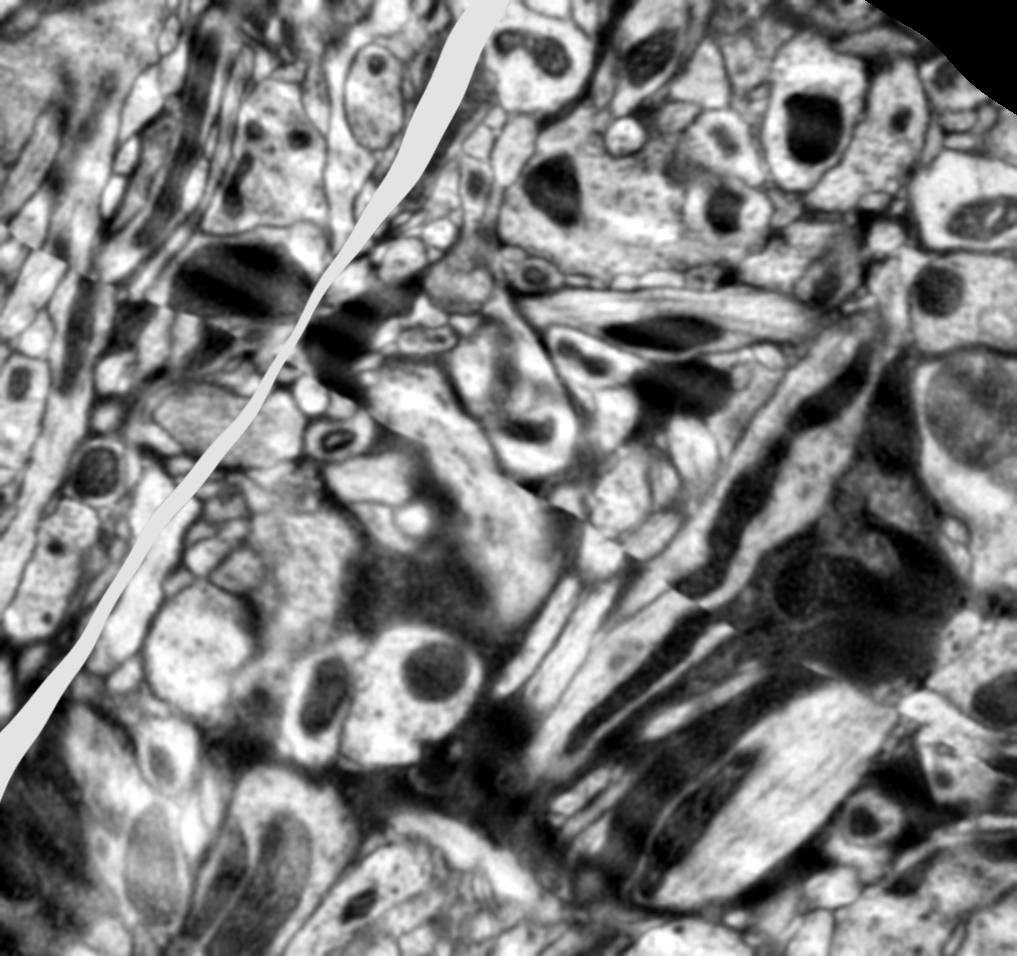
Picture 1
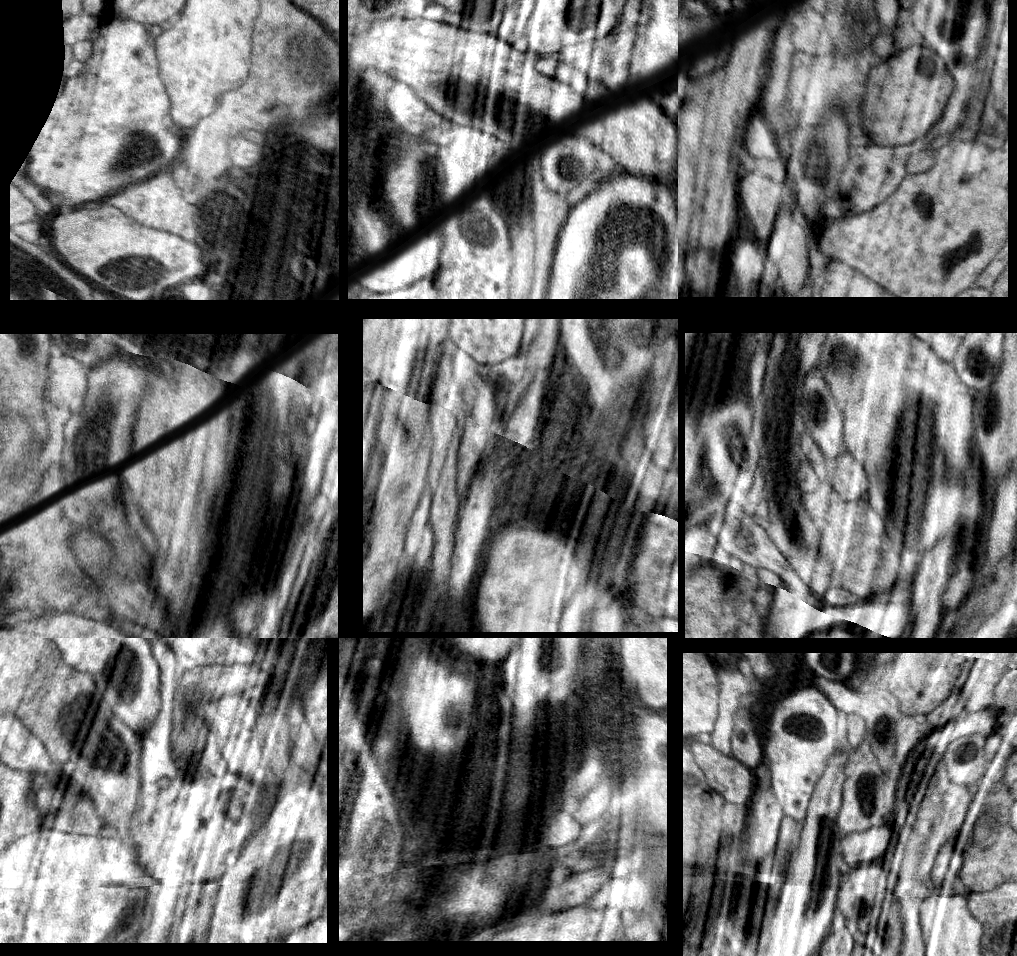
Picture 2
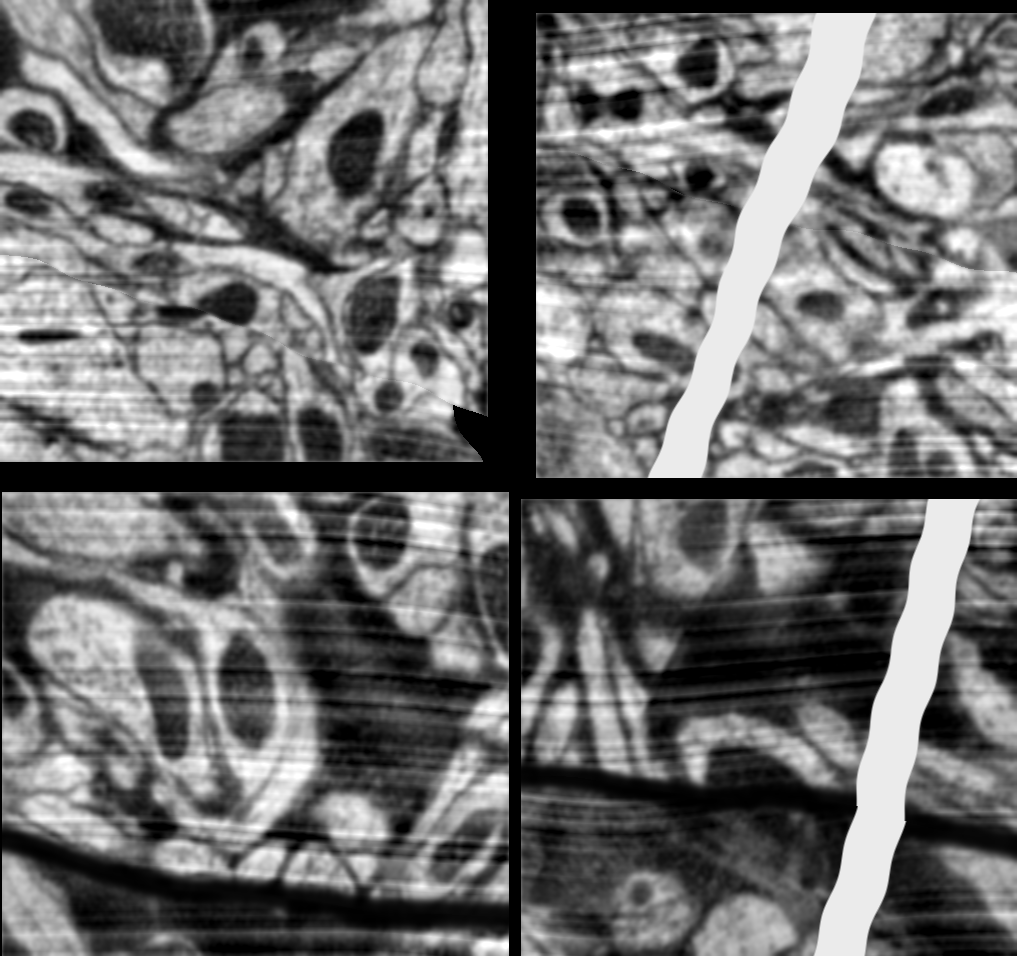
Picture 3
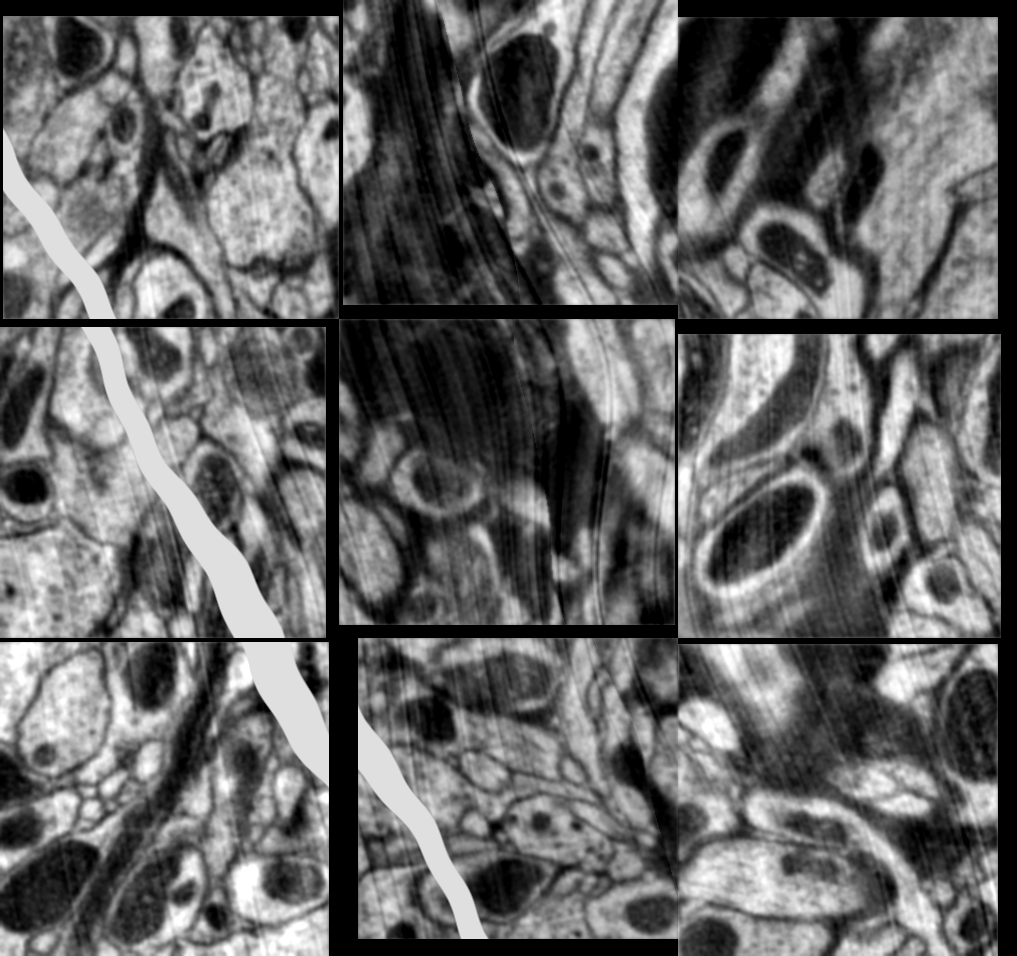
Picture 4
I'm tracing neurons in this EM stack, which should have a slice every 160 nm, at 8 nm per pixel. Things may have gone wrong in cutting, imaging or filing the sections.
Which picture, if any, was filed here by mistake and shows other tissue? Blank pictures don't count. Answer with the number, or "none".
none

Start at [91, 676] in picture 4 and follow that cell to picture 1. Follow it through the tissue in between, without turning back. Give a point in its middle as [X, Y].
[373, 97]

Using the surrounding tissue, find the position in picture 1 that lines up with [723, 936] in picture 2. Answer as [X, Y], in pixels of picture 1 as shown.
[35, 898]

